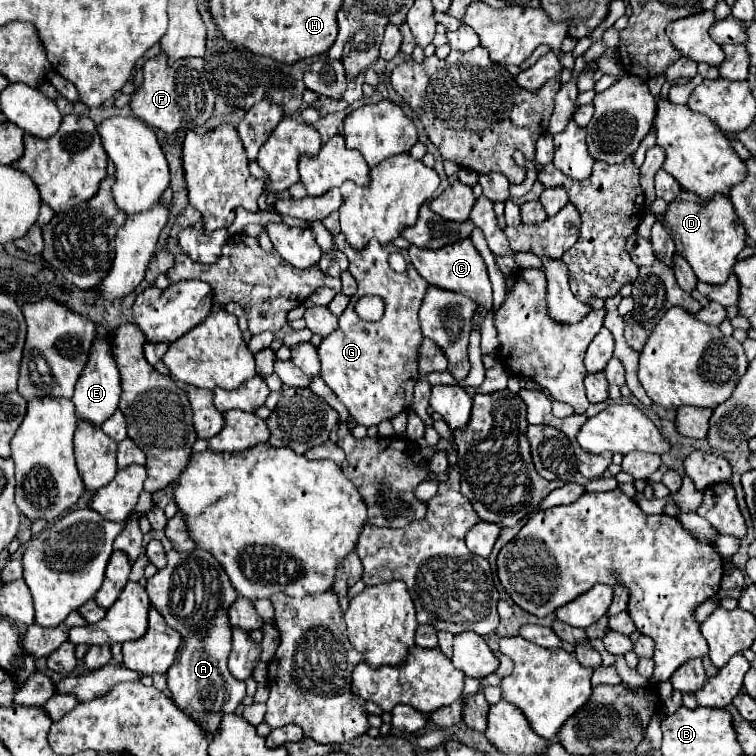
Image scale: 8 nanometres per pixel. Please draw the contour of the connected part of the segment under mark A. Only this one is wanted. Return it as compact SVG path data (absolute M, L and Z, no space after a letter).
M194 548L188 552L170 550L168 564L158 570L146 584L152 606L164 620L182 634L180 652L166 672L172 700L182 712L200 724L206 736L214 734L224 714L236 710L246 696L246 684L232 678L226 666L230 654L230 622L228 606L238 598L228 574L220 562L206 550Z

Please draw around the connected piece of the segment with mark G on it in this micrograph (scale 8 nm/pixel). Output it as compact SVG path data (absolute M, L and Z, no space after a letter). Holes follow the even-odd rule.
M340 234L336 236L336 248L350 260L348 272L354 276L358 290L342 312L336 332L322 338L318 346L322 362L320 378L344 402L356 424L376 426L382 420L390 420L398 412L408 410L412 404L412 390L418 382L418 346L422 342L418 311L428 284L416 276L408 252L394 244L384 246L378 240L370 240L364 250L356 252ZM392 252L400 252L408 262L404 272L394 272L390 268L388 256ZM366 294L378 294L386 304L384 316L378 322L366 322L354 312L354 304Z

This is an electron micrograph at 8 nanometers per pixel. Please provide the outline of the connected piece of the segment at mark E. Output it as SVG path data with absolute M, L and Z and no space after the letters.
M98 326L96 328L98 338L92 346L90 352L90 360L82 372L82 376L76 382L76 390L72 396L72 402L76 406L76 412L82 420L94 424L94 426L102 426L118 408L118 400L120 400L120 372L116 368L116 362L112 360L112 350L110 350L110 342L108 342L108 334L110 330Z

